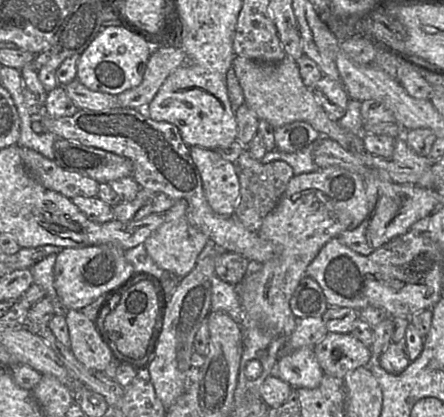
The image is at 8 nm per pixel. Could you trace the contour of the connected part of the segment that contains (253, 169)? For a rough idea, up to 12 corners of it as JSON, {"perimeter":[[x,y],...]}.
{"perimeter":[[244,151],[232,162],[240,183],[234,217],[258,232],[291,178],[284,161]]}

